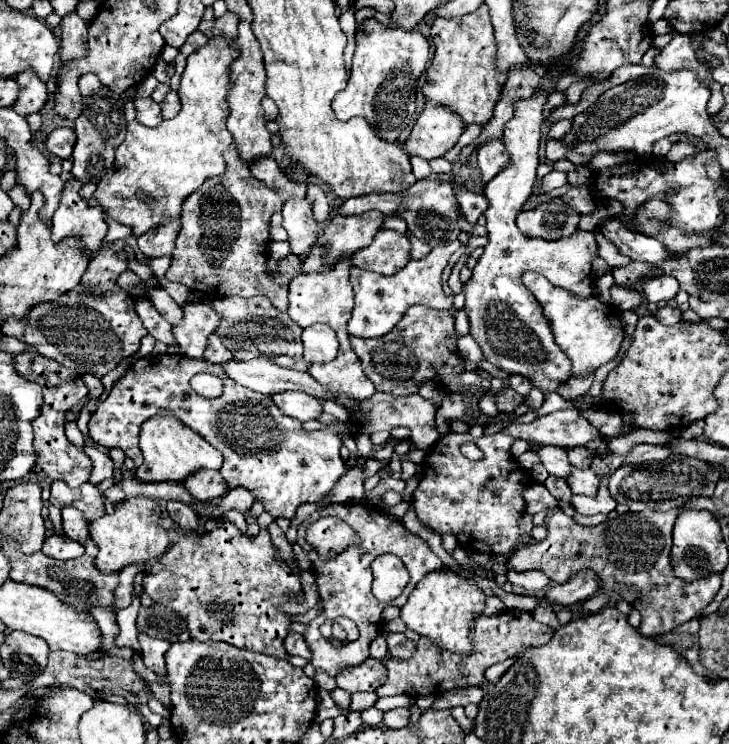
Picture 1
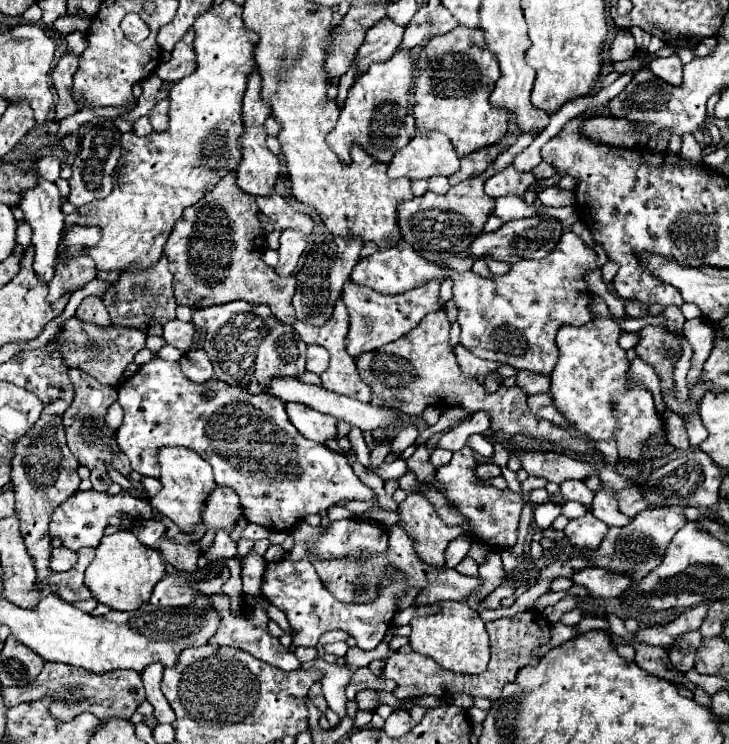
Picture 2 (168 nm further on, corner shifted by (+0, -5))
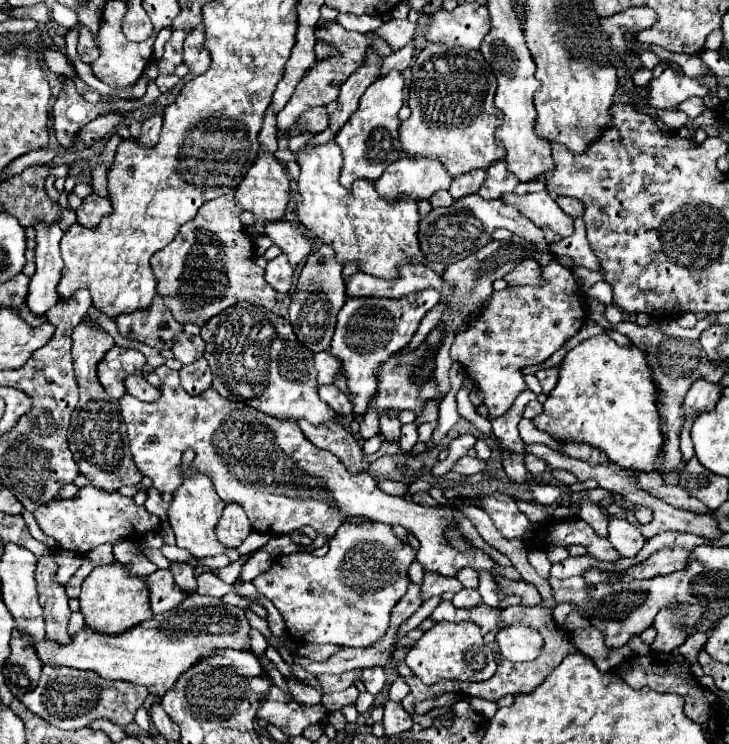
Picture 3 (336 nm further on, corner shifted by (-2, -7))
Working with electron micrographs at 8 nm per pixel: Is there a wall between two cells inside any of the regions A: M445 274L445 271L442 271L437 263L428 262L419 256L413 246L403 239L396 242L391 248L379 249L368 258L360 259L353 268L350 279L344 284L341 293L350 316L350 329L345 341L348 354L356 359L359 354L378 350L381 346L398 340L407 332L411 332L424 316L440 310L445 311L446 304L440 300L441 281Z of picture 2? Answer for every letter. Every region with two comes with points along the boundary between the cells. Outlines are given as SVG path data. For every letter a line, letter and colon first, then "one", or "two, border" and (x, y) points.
A: two, border (350, 279), (385, 294), (405, 291), (428, 279), (440, 281)

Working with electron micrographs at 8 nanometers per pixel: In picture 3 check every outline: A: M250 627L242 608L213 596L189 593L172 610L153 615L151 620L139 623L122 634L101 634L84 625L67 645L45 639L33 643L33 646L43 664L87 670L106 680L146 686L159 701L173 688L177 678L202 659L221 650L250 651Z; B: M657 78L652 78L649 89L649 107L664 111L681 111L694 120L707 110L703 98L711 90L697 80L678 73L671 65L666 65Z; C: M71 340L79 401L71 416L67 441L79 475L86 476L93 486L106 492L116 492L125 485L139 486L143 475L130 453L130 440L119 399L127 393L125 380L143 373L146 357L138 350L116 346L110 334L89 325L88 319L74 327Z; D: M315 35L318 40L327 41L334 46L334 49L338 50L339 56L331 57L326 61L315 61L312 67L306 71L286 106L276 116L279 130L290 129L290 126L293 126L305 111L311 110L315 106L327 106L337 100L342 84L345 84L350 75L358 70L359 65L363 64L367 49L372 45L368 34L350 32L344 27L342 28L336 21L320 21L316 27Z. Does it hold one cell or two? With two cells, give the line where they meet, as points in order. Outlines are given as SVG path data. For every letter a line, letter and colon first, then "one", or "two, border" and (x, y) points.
A: one
B: two, border (702, 98), (699, 96), (687, 97), (679, 105), (679, 110)
C: two, border (114, 344), (98, 362), (96, 374), (99, 383), (106, 392), (118, 400)
D: one

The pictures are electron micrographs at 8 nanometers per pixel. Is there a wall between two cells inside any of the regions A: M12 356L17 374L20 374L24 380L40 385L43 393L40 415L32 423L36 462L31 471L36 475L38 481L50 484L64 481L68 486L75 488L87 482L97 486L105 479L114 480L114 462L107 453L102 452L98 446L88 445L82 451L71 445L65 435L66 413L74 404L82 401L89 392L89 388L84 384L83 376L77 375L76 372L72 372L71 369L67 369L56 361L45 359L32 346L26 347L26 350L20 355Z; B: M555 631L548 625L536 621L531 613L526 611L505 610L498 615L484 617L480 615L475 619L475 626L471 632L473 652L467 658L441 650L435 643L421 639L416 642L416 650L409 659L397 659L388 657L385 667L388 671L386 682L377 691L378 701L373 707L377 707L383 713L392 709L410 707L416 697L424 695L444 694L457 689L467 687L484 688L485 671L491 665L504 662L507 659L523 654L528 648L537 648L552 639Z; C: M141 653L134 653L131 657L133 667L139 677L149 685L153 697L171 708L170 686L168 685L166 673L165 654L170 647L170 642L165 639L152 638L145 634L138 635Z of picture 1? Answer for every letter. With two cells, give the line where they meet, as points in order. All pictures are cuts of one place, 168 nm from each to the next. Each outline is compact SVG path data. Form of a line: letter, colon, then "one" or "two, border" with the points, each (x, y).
A: two, border (84, 450), (92, 462), (88, 481)
B: two, border (379, 698), (394, 694), (407, 694), (414, 698)
C: two, border (140, 653), (143, 663), (157, 676), (164, 677)

